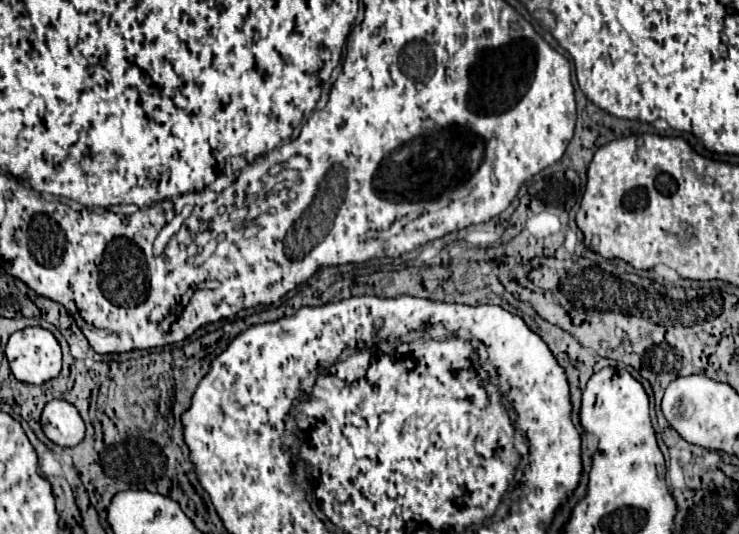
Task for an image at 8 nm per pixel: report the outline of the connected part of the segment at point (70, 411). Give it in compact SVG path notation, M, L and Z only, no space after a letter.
M48 401L42 411L42 431L60 447L76 447L84 439L84 421L68 401Z

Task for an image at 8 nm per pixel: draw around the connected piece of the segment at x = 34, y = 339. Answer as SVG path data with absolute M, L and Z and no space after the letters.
M26 327L16 331L6 345L6 359L12 375L22 383L42 385L58 377L62 351L48 329Z

